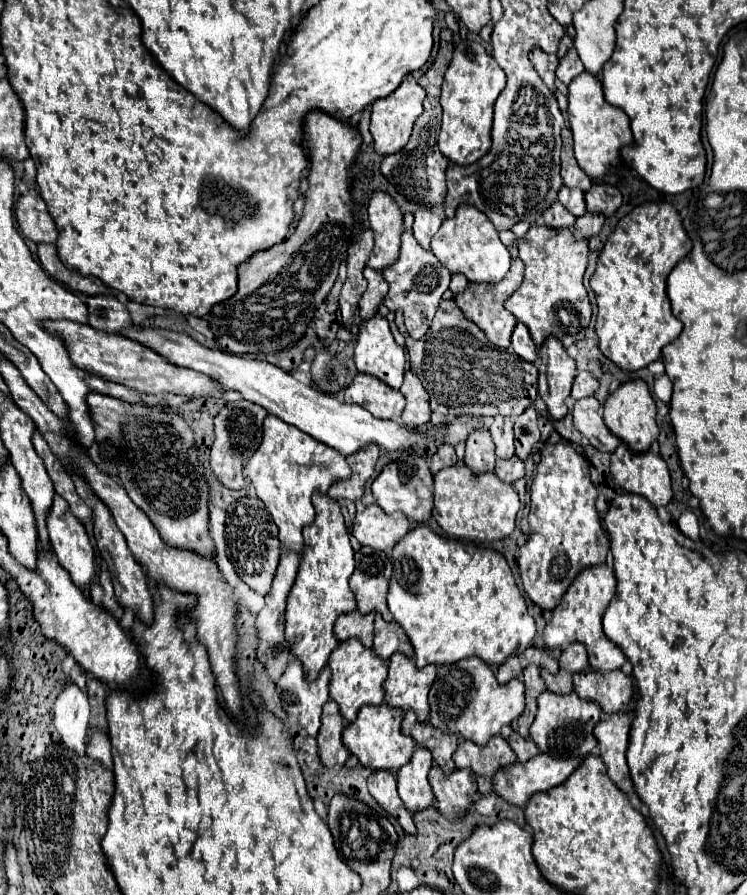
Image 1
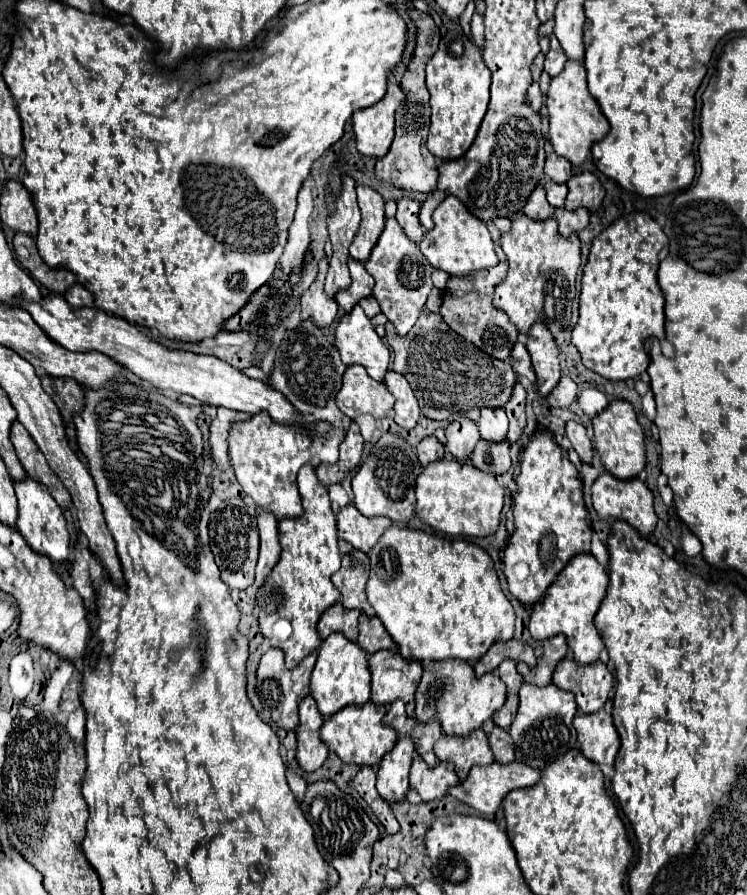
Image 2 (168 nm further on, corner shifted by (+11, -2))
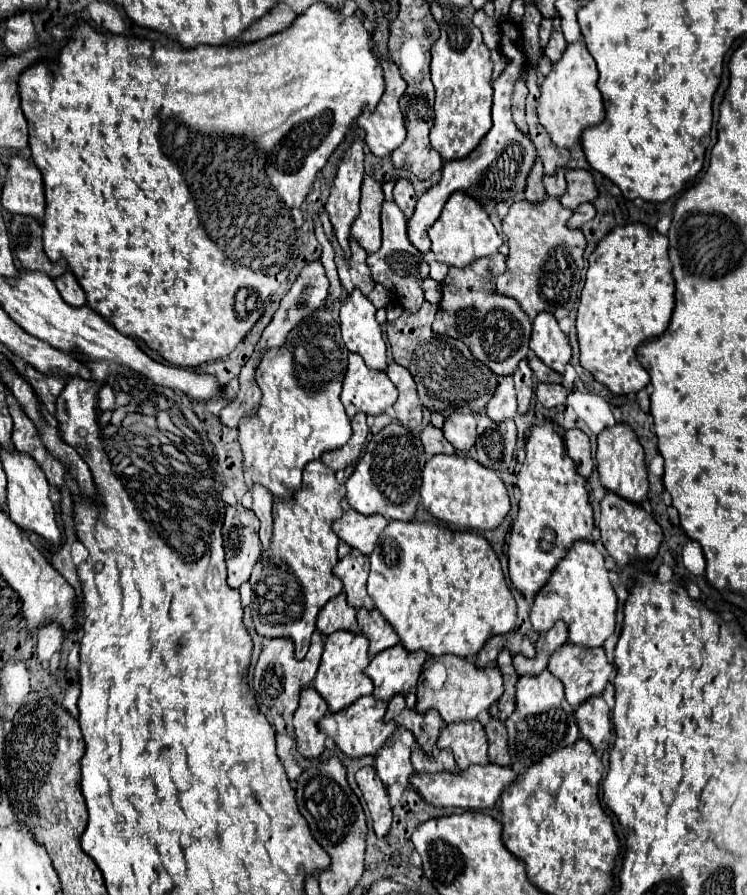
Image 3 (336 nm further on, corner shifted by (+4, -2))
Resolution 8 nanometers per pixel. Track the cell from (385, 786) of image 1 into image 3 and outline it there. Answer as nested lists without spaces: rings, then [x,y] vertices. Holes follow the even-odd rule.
[[[363,767],[355,773],[355,781],[363,793],[363,799],[367,801],[367,809],[373,819],[373,831],[377,837],[385,837],[391,827],[391,807],[387,801],[387,789],[379,781],[373,767]]]

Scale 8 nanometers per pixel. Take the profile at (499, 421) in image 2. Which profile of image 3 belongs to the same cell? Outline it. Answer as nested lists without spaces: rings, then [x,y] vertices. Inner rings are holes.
[[[499,377],[499,385],[487,405],[487,415],[493,421],[505,421],[505,419],[513,419],[517,413],[517,397],[515,397],[515,389],[513,389],[513,379],[507,377]]]

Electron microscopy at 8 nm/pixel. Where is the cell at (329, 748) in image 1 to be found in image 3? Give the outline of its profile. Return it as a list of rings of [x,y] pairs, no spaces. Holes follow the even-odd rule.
[[[313,687],[303,689],[293,725],[297,735],[295,737],[297,751],[307,759],[319,757],[325,749],[325,735],[317,729],[317,721],[325,713],[327,713],[327,703],[323,701],[323,697]]]

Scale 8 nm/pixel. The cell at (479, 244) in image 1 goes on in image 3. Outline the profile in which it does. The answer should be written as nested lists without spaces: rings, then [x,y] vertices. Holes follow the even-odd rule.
[[[455,191],[449,197],[439,219],[429,227],[427,235],[431,239],[431,251],[435,253],[435,259],[445,265],[453,265],[453,267],[463,267],[479,257],[493,255],[493,253],[497,253],[497,249],[503,243],[501,235],[489,221],[487,211],[473,197],[469,197],[463,191]]]

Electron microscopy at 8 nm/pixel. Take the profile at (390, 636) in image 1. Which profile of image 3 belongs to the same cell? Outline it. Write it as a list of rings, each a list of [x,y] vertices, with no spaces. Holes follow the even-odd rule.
[[[359,609],[357,611],[357,623],[361,627],[361,633],[371,643],[371,647],[369,647],[371,655],[377,655],[383,649],[389,649],[389,647],[399,643],[399,637],[397,637],[395,629],[377,609],[371,609],[371,611]]]

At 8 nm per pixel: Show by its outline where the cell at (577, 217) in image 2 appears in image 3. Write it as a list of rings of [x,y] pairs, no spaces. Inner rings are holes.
[[[581,203],[575,211],[573,211],[573,217],[569,219],[569,227],[571,229],[577,229],[577,227],[581,227],[583,223],[587,223],[587,221],[591,221],[595,217],[595,207],[593,207],[593,203]]]

